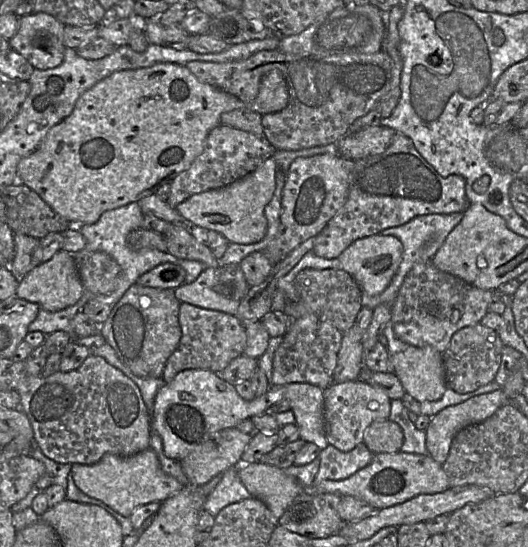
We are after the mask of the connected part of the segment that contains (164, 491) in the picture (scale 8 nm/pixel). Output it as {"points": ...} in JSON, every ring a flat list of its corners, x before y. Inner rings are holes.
{"points":[[150,447,129,457,105,454,97,463,72,464,71,474,75,485,87,496,101,500,122,516,129,517,133,510,150,502,163,502,184,486,166,474,157,454]]}

